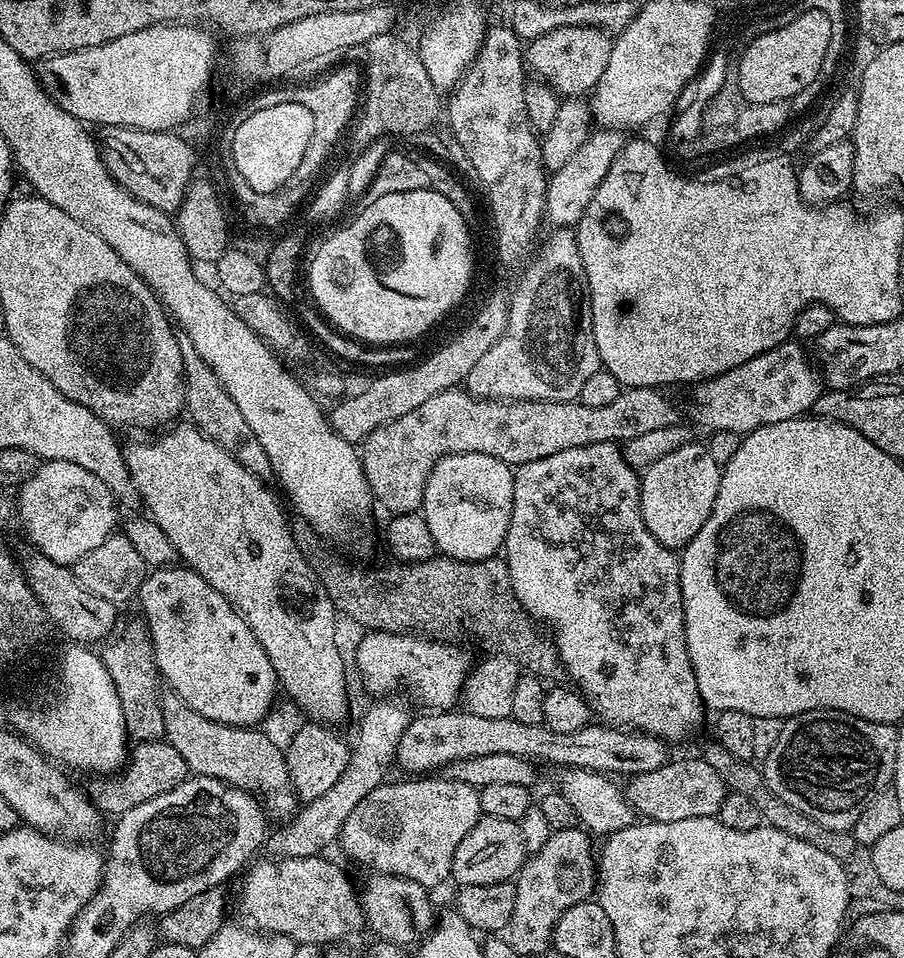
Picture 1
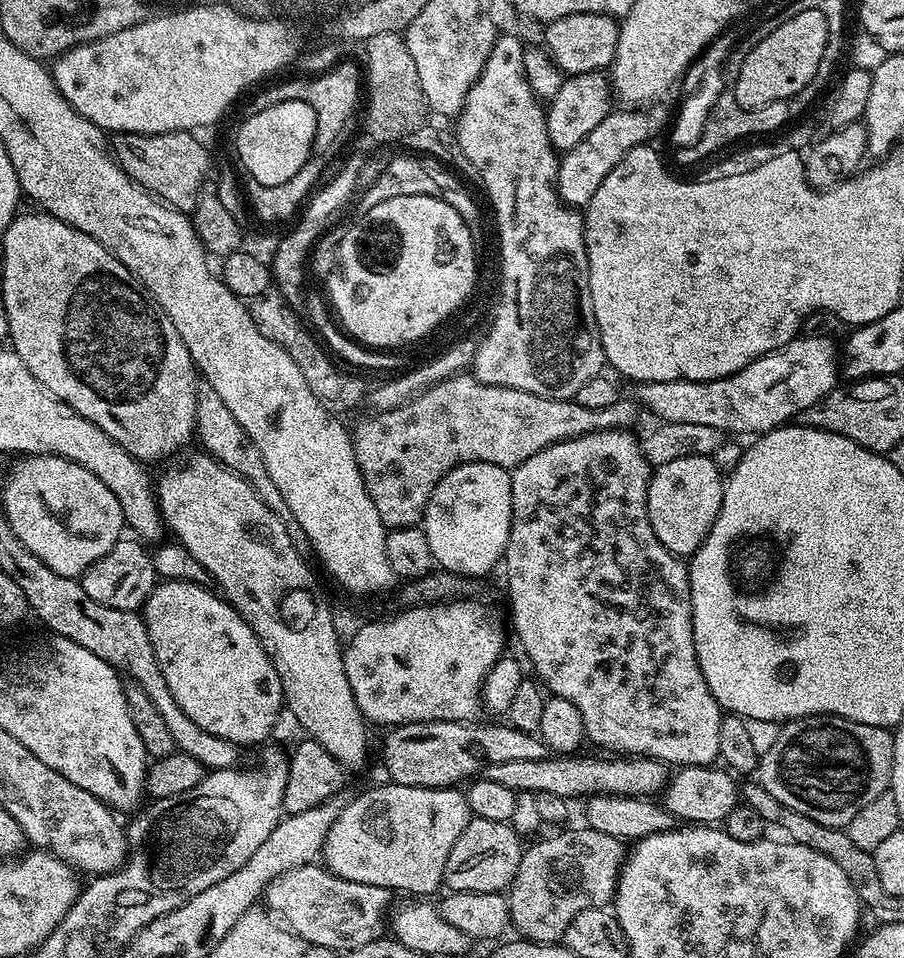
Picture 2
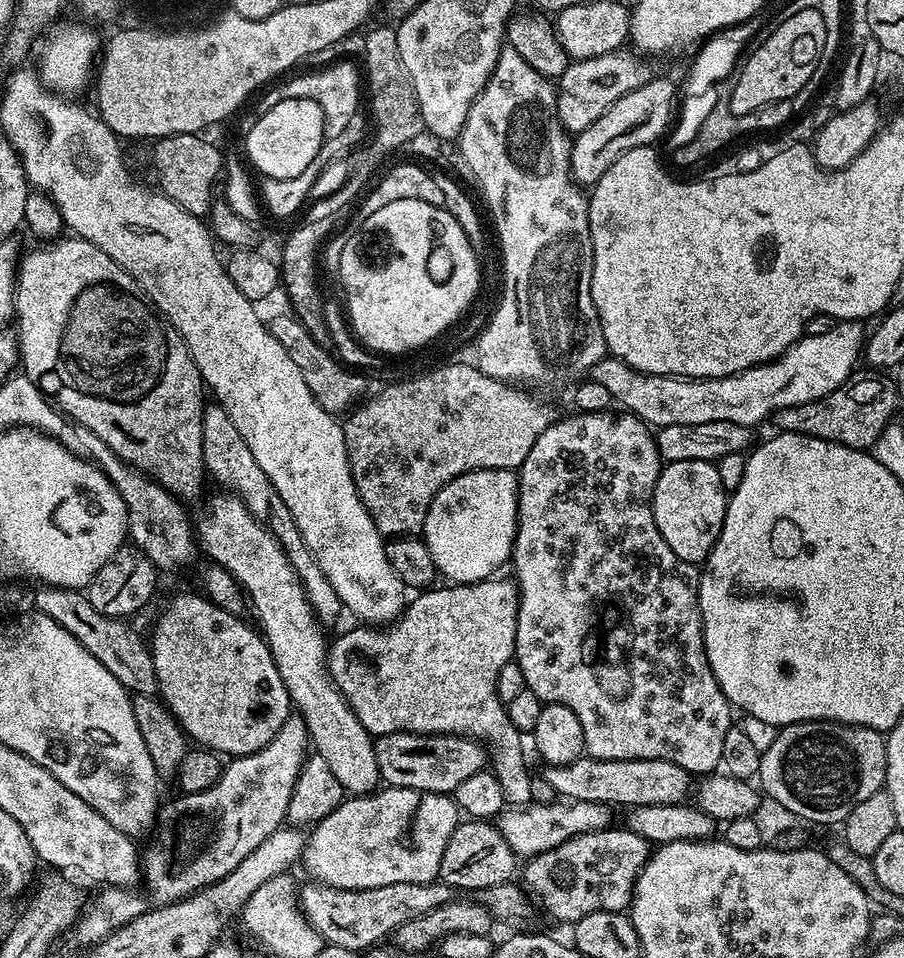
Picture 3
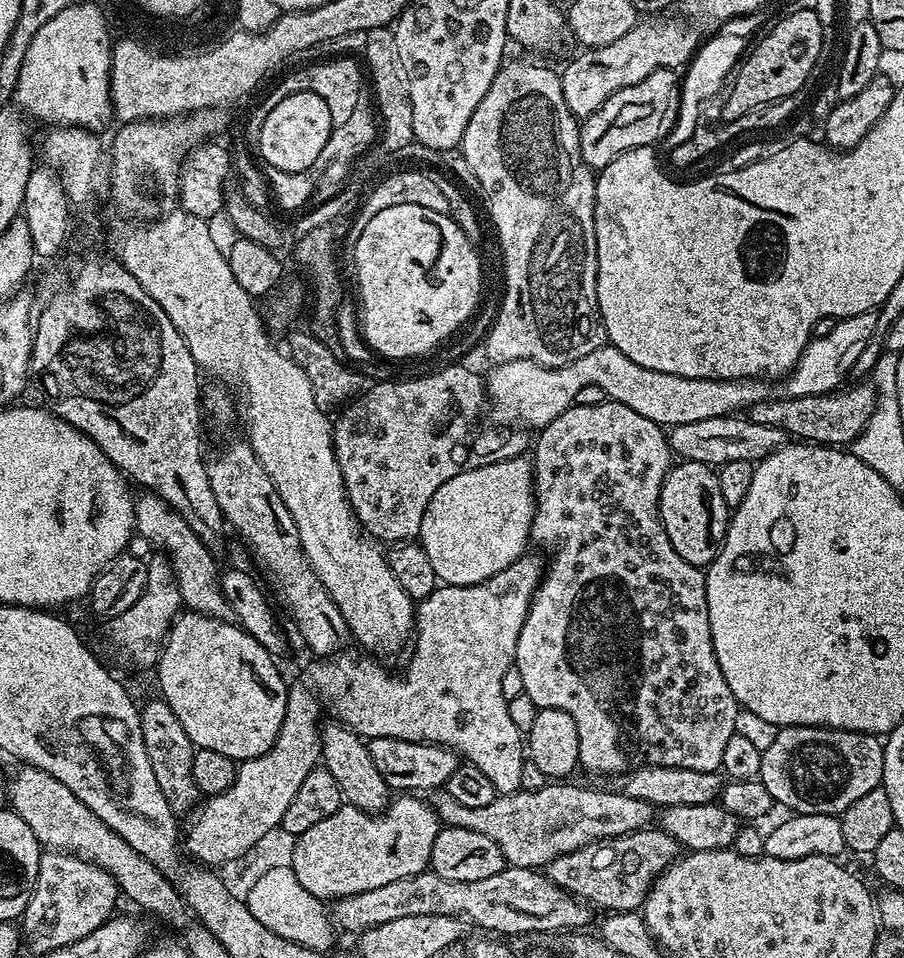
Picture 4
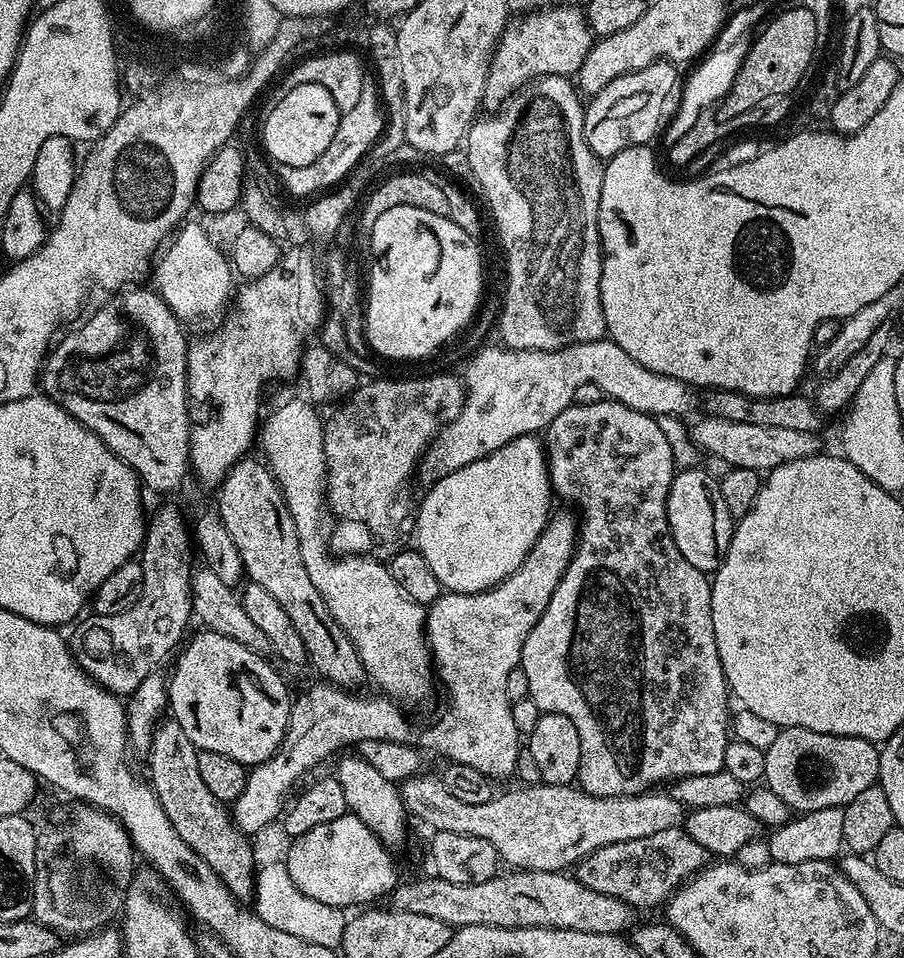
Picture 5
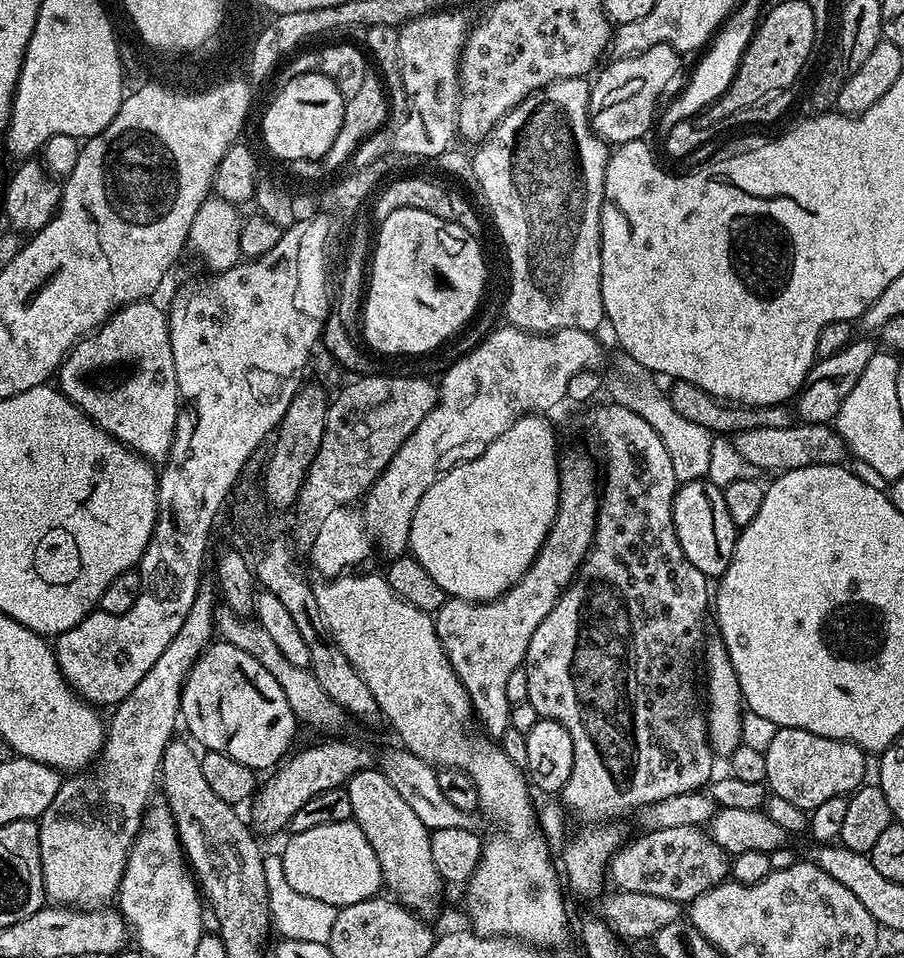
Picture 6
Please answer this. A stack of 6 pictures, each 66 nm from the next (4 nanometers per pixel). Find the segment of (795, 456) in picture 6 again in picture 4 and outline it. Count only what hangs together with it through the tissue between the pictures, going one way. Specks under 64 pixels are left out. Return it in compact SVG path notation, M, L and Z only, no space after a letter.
M740 414L705 418L702 422L674 424L671 425L667 437L673 457L702 462L709 466L721 466L738 459L759 462L772 452L783 448L786 443L782 430L774 430L774 426L758 426L758 422Z

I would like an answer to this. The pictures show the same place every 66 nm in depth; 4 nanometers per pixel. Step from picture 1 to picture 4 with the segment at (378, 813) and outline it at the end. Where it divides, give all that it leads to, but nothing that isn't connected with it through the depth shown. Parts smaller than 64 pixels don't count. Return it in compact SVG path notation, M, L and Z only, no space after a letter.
M427 799L418 801L416 808L395 804L379 814L373 814L345 803L334 814L330 814L330 818L317 822L315 826L310 826L310 830L306 830L306 834L295 837L293 844L296 845L292 848L290 867L294 870L298 882L302 882L302 886L306 886L306 890L310 890L310 894L320 900L335 902L341 896L378 890L378 886L386 886L386 882L398 882L398 878L429 871L434 840L438 838L442 827L435 808Z

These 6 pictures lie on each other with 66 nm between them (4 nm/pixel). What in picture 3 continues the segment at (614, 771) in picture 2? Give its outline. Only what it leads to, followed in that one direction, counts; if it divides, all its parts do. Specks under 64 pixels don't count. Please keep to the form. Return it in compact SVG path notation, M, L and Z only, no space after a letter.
M583 755L572 764L554 764L543 769L542 775L565 801L581 800L615 806L621 810L638 806L683 804L694 788L693 773L669 760L599 760Z

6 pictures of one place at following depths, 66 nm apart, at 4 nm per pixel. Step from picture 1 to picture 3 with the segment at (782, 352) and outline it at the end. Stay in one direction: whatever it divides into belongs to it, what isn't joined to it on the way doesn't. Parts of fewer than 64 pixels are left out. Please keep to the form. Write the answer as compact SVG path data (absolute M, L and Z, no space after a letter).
M841 320L834 330L826 334L803 335L795 340L777 360L768 364L759 364L753 368L742 370L738 374L719 376L709 380L693 380L683 376L659 376L646 374L631 368L626 362L615 358L598 361L591 370L591 379L602 382L606 390L610 390L613 401L623 411L630 412L643 420L653 429L666 426L698 426L701 422L734 422L738 426L755 429L764 419L775 417L778 410L786 410L786 406L802 406L802 402L814 402L818 398L826 398L826 394L834 394L849 380L853 379L856 363L861 363L866 343L865 325L858 320Z

